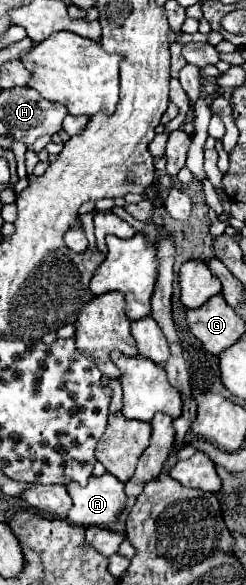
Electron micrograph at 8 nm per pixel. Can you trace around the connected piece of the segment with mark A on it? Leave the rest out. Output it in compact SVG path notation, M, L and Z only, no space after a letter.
M108 472L102 476L90 476L86 486L70 482L66 490L72 498L68 522L86 528L110 526L126 504L124 484Z

